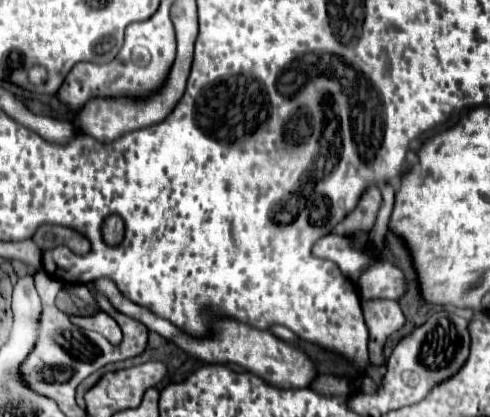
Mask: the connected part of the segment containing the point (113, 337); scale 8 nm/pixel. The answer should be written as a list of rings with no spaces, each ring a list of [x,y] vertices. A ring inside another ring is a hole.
[[[98,312],[96,316],[90,318],[70,318],[76,326],[84,328],[84,330],[94,330],[98,334],[102,334],[110,344],[120,344],[122,342],[122,330],[118,326],[118,322],[114,318],[110,318],[106,312]]]

